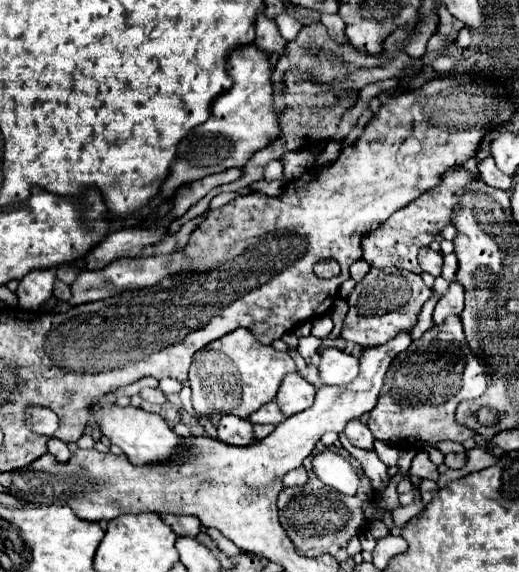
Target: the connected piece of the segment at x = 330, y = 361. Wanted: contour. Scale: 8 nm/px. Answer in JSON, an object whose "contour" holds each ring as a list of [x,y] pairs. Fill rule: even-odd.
{"contour":[[[324,349],[320,353],[322,363],[320,363],[320,379],[326,385],[348,385],[352,379],[358,375],[358,359],[352,355],[342,353],[340,349]]]}

